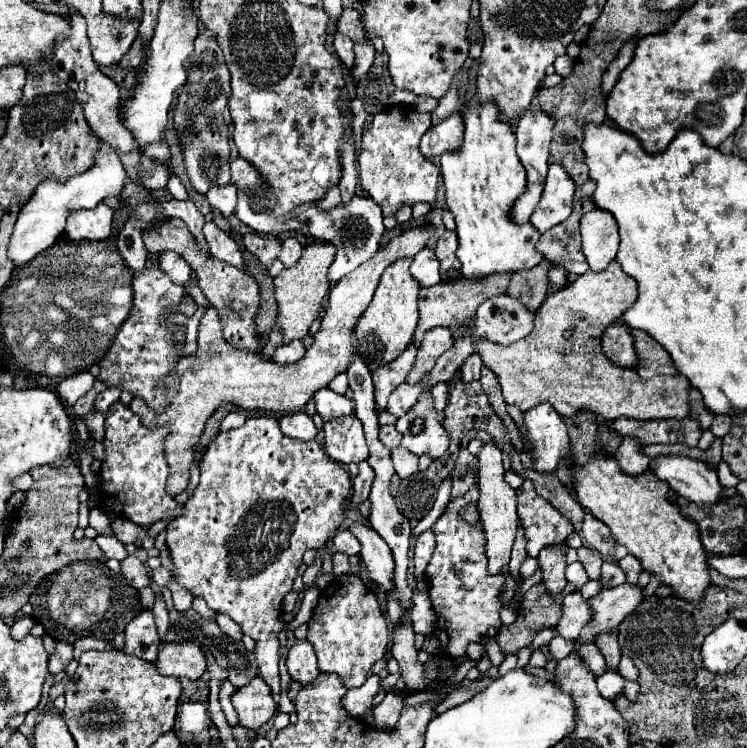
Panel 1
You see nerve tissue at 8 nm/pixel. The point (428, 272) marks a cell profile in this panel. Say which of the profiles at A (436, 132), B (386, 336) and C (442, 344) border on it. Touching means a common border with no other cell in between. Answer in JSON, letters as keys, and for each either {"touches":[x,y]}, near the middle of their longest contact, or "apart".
{"A":"apart","B":{"touches":[412,275]},"C":"apart"}

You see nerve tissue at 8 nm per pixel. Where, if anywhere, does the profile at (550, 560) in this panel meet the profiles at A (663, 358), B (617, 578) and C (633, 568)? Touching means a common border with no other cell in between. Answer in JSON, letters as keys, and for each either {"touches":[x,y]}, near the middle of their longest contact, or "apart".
{"A":"apart","B":"apart","C":"apart"}

